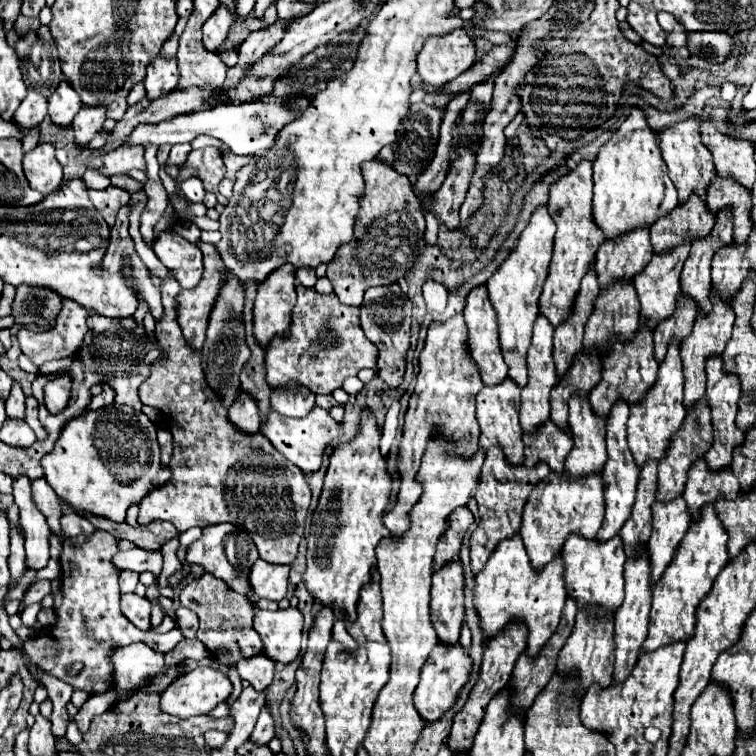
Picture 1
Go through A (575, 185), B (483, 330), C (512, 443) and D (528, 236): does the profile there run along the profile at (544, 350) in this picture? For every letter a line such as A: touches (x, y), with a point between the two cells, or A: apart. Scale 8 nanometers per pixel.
A: touches (547, 318)
B: apart
C: touches (518, 411)
D: touches (528, 348)

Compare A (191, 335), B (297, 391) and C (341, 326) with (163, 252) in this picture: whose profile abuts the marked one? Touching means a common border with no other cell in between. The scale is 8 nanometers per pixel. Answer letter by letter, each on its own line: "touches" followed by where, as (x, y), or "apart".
A: touches (202, 270)
B: apart
C: apart

